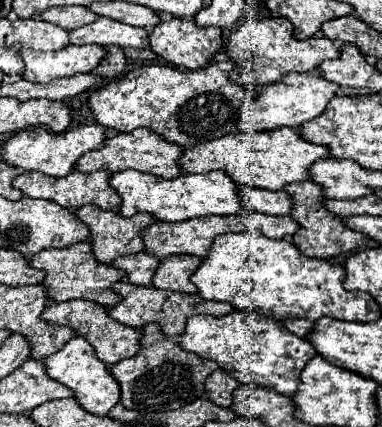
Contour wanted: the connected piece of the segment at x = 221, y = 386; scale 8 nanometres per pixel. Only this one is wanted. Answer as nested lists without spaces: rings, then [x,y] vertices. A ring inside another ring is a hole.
[[[219,368],[205,380],[205,398],[217,406],[229,406],[235,388],[239,388],[239,382]]]

